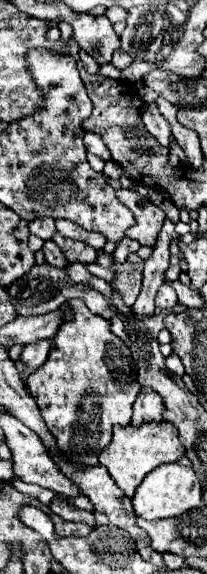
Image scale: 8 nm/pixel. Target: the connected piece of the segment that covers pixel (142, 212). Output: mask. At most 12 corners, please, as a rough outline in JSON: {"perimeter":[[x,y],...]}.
{"perimeter":[[133,190],[117,198],[135,216],[125,234],[153,246],[165,212]]}

